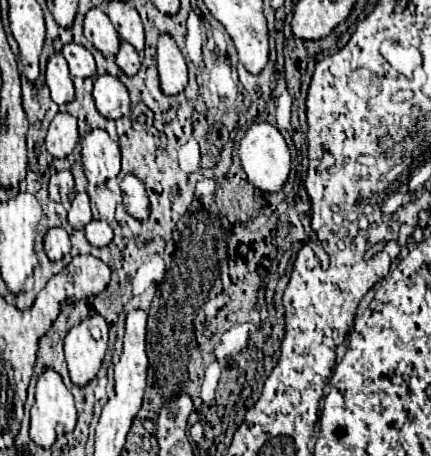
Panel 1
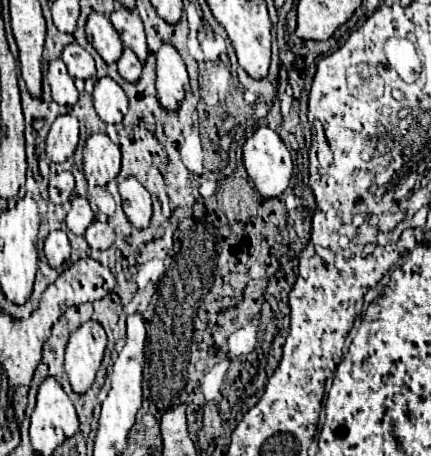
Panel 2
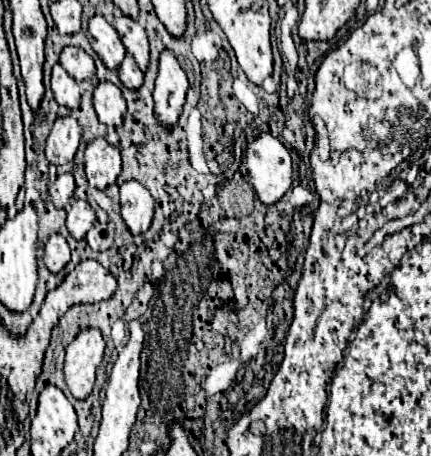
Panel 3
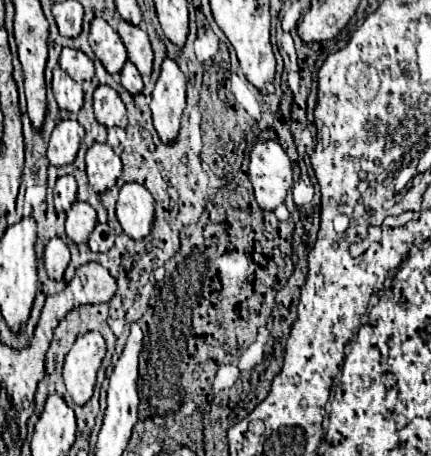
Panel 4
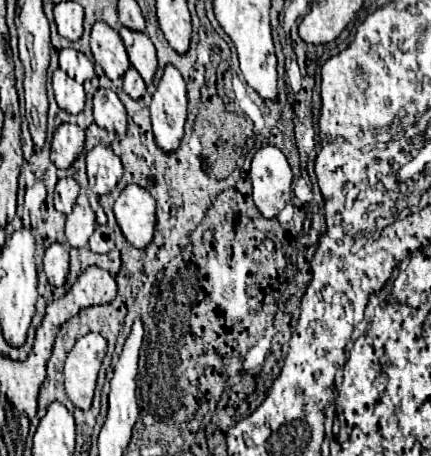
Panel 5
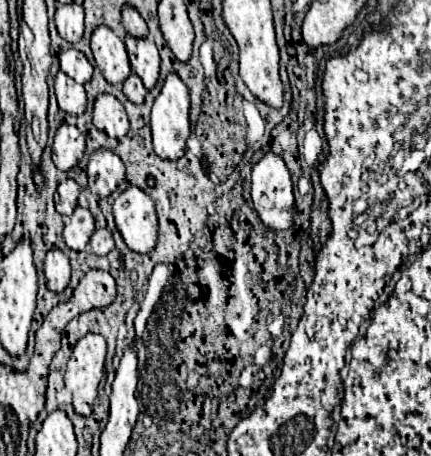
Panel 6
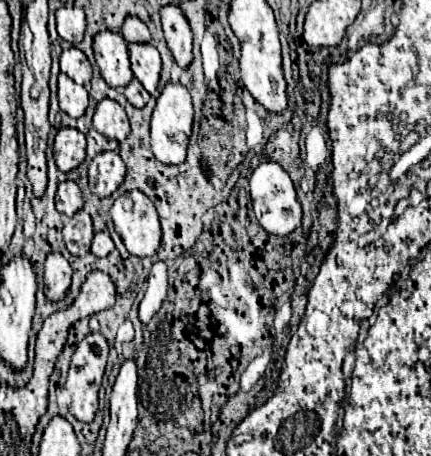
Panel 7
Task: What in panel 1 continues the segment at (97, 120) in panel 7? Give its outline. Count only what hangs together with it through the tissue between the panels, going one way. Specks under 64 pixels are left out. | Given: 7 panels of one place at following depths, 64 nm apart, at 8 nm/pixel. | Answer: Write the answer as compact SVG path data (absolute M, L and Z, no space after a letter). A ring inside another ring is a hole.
M110 74L98 76L98 80L94 82L92 96L98 112L106 120L118 120L130 112L130 96L126 86Z

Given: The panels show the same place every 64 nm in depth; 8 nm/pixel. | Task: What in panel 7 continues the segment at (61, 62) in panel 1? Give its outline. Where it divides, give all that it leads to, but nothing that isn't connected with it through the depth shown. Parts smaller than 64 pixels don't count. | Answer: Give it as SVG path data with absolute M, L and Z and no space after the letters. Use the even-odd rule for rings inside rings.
M60 72L60 78L58 78L58 100L60 100L60 108L70 118L80 118L86 112L86 106L88 106L88 92L86 92L84 86L76 84L66 74Z

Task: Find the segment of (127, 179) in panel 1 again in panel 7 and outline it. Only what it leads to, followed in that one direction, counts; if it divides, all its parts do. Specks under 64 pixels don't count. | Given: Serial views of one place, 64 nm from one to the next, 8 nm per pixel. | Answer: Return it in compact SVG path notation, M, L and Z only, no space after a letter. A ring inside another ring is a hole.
M130 190L116 198L110 208L114 230L120 234L126 250L138 258L154 256L160 248L162 230L158 212L152 200L140 192Z

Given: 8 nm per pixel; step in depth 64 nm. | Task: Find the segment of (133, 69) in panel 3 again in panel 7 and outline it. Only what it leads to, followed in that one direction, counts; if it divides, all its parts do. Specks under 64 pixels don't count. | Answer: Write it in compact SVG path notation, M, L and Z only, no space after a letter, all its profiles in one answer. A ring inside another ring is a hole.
M134 78L126 88L124 88L124 96L128 98L128 102L134 106L134 108L144 108L146 102L150 100L150 94L140 88L140 82Z

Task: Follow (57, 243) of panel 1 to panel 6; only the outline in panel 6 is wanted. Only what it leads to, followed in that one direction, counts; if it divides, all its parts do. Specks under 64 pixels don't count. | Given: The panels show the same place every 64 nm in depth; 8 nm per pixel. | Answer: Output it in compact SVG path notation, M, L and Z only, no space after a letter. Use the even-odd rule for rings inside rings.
M58 248L50 250L44 260L44 274L46 274L46 286L50 292L64 292L64 288L70 282L70 262L64 252Z

